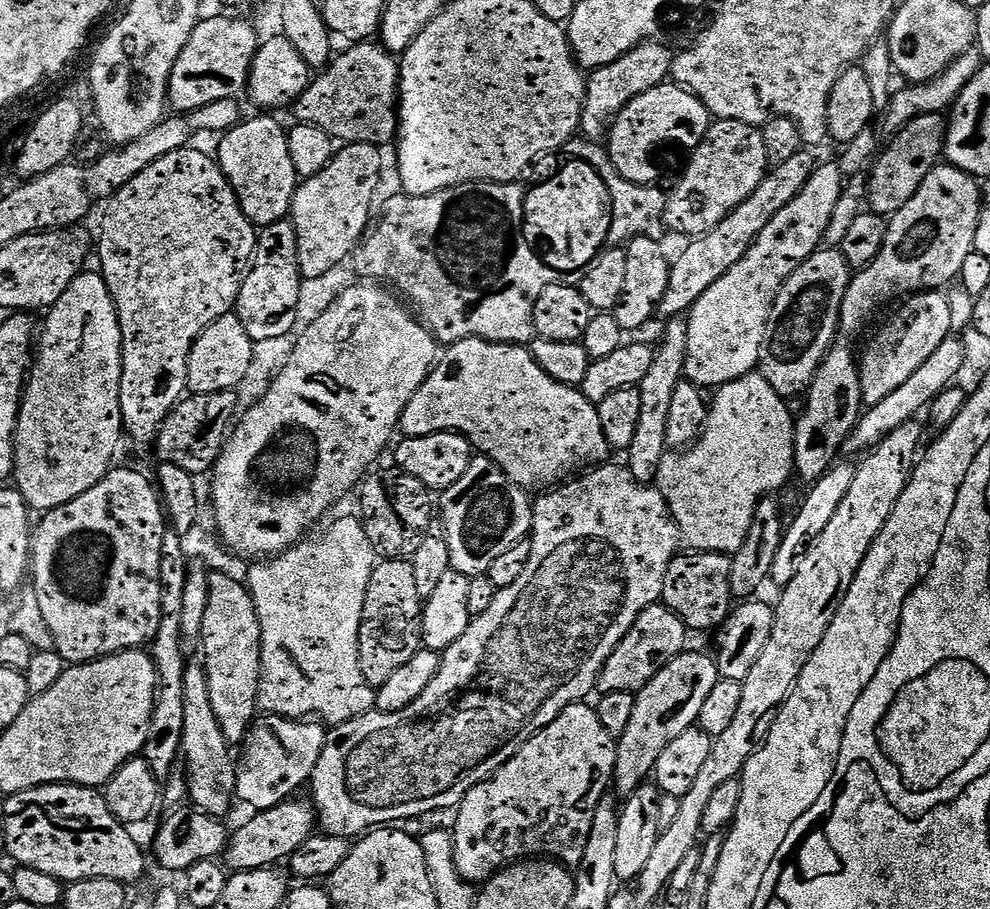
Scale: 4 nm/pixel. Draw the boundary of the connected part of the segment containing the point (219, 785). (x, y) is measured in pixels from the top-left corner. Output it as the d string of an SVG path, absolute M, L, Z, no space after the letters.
M203 663L187 665L182 695L185 698L182 709L182 760L188 763L187 795L196 803L193 805L199 811L208 812L217 818L227 817L227 812L232 808L232 800L237 799L238 760L235 755L232 757L233 745L224 736L214 712L208 690L208 673Z

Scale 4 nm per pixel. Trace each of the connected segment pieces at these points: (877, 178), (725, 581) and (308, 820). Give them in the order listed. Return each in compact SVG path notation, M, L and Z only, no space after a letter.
M920 115L895 133L884 153L875 157L870 168L866 204L877 216L891 217L893 212L902 210L906 202L922 186L926 174L935 168L944 151L946 120L943 115Z
M689 551L687 555L677 555L676 559L670 562L664 575L662 603L693 633L708 632L711 628L712 631L719 629L734 608L730 586L732 556L722 552L693 551Z
M291 798L272 809L257 811L253 820L246 821L234 832L226 849L226 856L232 859L233 869L249 872L279 865L291 858L310 839L318 824L316 810L307 799L298 799L300 798Z

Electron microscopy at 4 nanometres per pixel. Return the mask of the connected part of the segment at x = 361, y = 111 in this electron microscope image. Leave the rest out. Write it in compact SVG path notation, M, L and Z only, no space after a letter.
M358 42L340 53L309 83L294 105L295 119L314 124L341 143L385 146L399 127L399 63L383 45Z

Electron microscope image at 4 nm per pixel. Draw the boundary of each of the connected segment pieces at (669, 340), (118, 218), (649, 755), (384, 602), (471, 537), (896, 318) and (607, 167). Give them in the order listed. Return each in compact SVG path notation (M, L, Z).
M684 318L669 320L663 325L664 337L660 340L660 348L655 349L656 357L639 384L642 398L642 414L638 414L638 434L634 434L634 442L626 450L626 467L634 474L639 484L651 485L652 480L659 477L660 467L663 465L664 452L669 451L666 438L666 426L670 418L670 398L674 398L674 390L682 382L684 363L688 357L688 321Z
M189 146L178 150L174 154L168 154L166 158L160 158L158 162L154 162L142 172L138 174L138 178L134 178L129 184L124 186L122 190L116 192L116 195L111 197L107 201L106 207L108 207L108 221L105 222L104 228L108 233L105 234L104 240L108 244L104 244L100 248L100 265L98 265L99 271L104 277L108 291L112 294L112 299L116 301L116 312L120 316L120 329L122 330L122 338L124 339L124 373L122 374L122 386L120 387L120 405L124 411L124 430L125 433L130 437L133 436L140 444L151 445L157 437L157 433L160 431L161 426L167 421L168 417L171 415L173 408L181 401L182 397L189 391L188 387L188 359L192 353L192 348L196 345L196 339L199 338L201 334L218 318L229 315L235 309L236 299L240 296L240 287L244 284L245 275L253 263L256 254L256 241L258 239L257 229L252 225L252 223L246 218L246 214L240 208L240 203L236 197L236 191L230 186L230 182L226 177L224 177L224 171L220 169L219 163L215 159L212 160L204 152L199 152L196 146Z
M685 650L675 656L668 665L654 674L654 678L637 693L633 717L617 741L615 791L622 796L632 795L645 783L656 769L662 752L686 730L697 727L702 706L710 698L710 690L719 684L722 673L717 661L704 652Z
M381 559L370 578L364 603L364 621L360 627L360 665L366 682L373 690L379 690L394 670L402 670L402 666L406 666L406 662L421 651L424 607L418 594L413 565L407 559Z
M476 454L472 464L452 488L443 493L444 528L451 569L475 578L485 575L506 550L522 542L532 530L533 497L519 488L490 457Z
M940 290L917 292L909 295L904 304L880 329L876 337L864 348L864 357L858 360L858 375L860 377L860 399L865 405L871 406L882 402L889 394L894 394L898 386L906 383L918 366L942 346L944 340L953 335L952 304Z
M583 136L573 137L565 145L565 153L573 159L581 159L599 170L599 177L606 183L611 200L611 224L608 241L611 247L621 247L634 237L646 236L652 240L661 241L666 233L663 220L667 201L664 194L655 185L633 185L622 179L612 161L607 159L607 149L599 142L587 140Z

